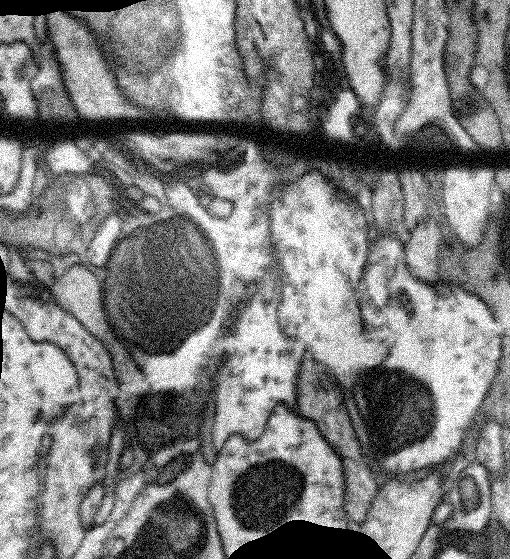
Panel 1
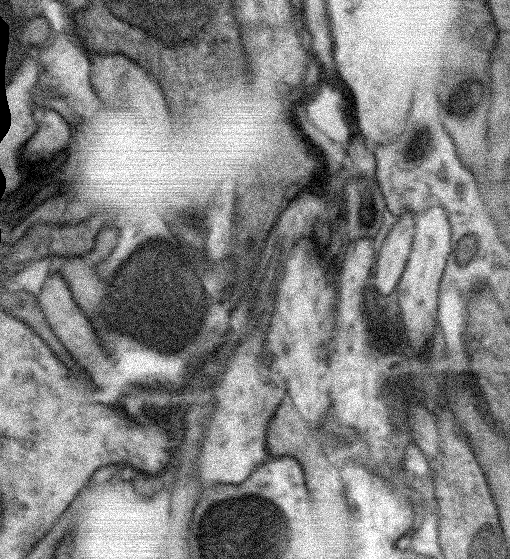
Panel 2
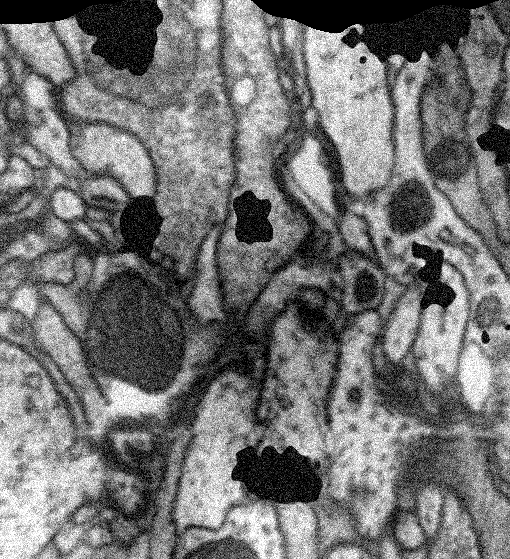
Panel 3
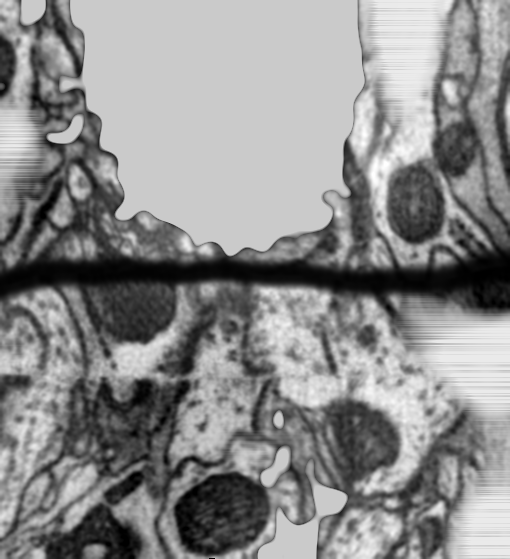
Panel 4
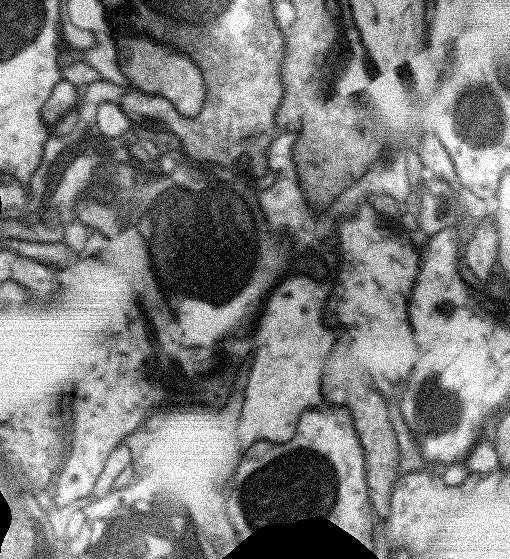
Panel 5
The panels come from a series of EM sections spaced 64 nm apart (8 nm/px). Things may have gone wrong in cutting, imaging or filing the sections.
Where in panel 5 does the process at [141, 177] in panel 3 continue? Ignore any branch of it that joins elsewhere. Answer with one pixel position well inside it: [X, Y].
[167, 72]

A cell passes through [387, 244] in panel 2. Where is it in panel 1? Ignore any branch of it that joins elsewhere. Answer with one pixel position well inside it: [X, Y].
[422, 253]

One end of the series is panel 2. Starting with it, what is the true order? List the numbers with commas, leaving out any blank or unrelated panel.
2, 3, 5, 4, 1

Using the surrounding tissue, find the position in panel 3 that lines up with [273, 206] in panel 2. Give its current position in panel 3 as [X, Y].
[254, 276]

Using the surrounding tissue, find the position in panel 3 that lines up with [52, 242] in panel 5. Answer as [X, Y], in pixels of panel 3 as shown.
[2, 308]

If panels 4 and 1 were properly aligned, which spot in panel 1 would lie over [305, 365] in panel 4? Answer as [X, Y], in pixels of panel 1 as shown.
[339, 328]

